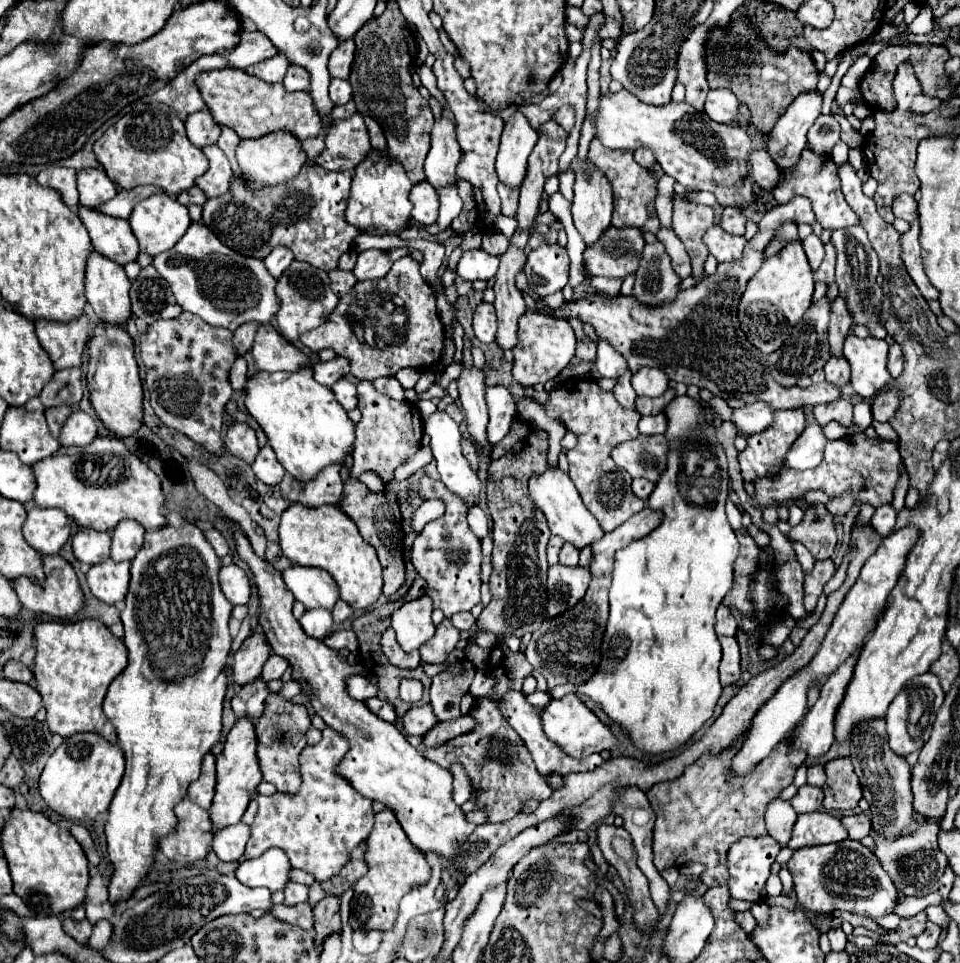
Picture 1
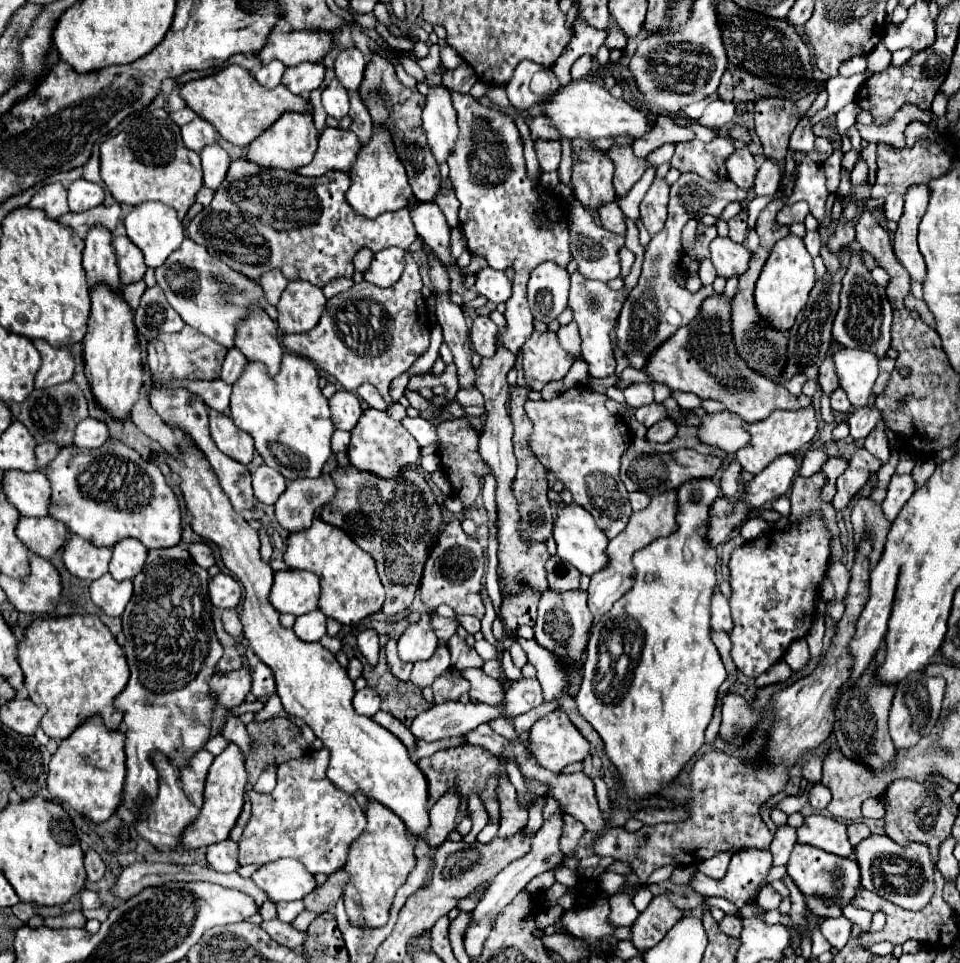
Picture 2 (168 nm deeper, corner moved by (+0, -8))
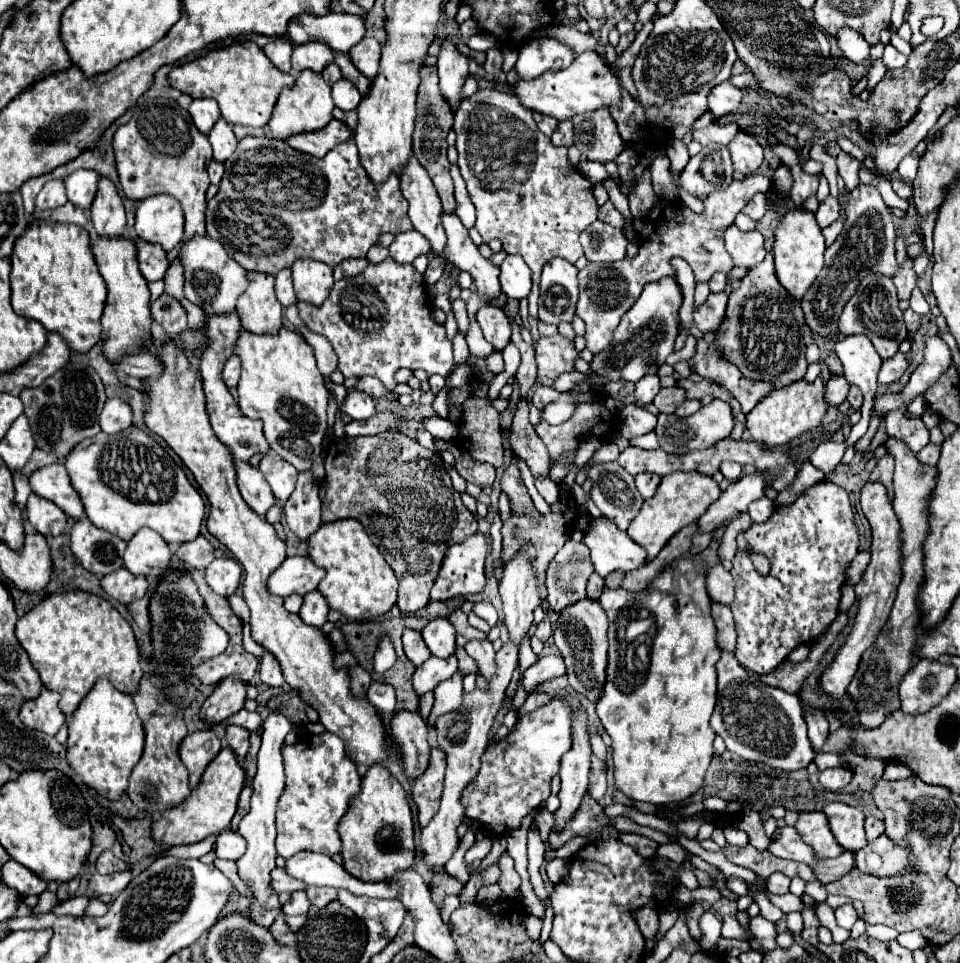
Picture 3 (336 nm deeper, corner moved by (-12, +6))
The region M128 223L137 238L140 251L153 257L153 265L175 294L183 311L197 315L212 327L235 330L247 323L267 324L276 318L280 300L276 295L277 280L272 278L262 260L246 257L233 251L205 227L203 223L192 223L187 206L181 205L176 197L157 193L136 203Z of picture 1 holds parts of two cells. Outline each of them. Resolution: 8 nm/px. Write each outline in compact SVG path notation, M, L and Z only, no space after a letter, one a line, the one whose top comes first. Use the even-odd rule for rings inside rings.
M157 193L136 203L128 219L133 235L137 238L140 251L153 258L165 251L170 251L175 243L183 238L183 234L189 229L191 222L187 206L181 205L176 197L166 193Z
M192 223L183 234L178 243L163 254L156 255L152 263L157 272L165 281L168 287L175 294L175 299L183 311L197 315L204 323L212 327L226 328L229 331L235 330L247 323L267 324L276 318L276 312L280 308L280 300L276 295L277 280L272 278L262 260L246 257L233 251L219 238L205 227L203 223Z

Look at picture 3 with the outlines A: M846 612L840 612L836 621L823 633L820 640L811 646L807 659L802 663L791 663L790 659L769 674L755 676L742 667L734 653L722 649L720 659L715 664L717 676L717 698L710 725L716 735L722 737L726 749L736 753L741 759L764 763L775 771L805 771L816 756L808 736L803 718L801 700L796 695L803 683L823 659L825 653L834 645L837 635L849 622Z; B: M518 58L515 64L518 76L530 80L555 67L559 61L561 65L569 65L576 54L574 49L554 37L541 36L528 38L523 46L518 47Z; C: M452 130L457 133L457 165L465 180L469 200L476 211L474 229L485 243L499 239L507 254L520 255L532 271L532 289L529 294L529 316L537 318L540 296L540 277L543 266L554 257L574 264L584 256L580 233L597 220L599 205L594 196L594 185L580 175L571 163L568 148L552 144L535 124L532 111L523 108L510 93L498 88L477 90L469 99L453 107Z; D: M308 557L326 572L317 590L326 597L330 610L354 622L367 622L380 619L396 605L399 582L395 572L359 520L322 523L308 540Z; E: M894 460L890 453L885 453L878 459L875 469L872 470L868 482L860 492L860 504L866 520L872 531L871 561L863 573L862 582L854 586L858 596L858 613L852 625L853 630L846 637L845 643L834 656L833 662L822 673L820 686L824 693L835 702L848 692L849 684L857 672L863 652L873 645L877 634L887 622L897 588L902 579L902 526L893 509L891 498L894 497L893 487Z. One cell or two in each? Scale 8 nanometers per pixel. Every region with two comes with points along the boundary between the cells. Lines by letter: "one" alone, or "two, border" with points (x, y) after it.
A: two, border (756, 677), (766, 684), (778, 686), (795, 694)
B: one
C: one
D: one
E: two, border (868, 482), (878, 481), (886, 489), (887, 495), (890, 498)

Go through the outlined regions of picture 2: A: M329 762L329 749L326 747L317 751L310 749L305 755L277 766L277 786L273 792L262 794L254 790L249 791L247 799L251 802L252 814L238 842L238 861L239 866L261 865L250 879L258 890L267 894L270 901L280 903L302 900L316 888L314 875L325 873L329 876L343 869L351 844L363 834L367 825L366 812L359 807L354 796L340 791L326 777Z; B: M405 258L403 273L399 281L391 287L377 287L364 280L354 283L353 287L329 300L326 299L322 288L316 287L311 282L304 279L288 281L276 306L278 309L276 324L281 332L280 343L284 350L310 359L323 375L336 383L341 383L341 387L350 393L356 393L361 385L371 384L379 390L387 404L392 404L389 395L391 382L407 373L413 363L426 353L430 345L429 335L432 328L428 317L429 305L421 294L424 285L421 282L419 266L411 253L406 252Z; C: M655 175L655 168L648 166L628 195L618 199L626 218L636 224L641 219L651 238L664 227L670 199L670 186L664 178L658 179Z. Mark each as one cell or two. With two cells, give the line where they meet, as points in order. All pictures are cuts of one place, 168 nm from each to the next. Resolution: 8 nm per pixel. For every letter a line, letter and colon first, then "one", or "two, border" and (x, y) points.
A: two, border (261, 865), (281, 857), (295, 858), (313, 876)
B: two, border (327, 300), (325, 308), (313, 328), (305, 332), (281, 334)
C: two, border (656, 178), (640, 201), (639, 214), (641, 218)

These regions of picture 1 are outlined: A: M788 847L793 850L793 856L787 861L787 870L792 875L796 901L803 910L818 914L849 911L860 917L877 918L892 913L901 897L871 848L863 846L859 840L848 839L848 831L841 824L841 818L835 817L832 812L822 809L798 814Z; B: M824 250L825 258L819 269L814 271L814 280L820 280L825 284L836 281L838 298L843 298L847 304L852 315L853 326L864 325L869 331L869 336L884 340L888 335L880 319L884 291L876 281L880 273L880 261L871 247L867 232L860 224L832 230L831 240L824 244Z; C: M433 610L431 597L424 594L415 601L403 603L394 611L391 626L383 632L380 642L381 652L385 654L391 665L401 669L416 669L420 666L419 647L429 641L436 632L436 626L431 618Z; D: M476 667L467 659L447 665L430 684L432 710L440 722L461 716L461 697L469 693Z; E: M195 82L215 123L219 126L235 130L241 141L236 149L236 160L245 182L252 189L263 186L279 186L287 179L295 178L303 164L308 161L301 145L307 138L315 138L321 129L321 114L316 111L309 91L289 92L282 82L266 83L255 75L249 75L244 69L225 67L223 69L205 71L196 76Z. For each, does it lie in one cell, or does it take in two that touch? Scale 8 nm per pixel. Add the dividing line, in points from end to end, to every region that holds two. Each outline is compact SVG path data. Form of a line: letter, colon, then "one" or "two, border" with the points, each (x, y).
A: two, border (847, 839), (845, 838), (838, 842), (800, 846), (793, 850)
B: two, border (831, 240), (835, 249), (835, 280)
C: two, border (390, 627), (394, 631), (396, 642), (405, 651), (418, 650)
D: one
E: two, border (241, 140), (256, 138), (272, 130), (279, 129), (288, 130), (301, 142)

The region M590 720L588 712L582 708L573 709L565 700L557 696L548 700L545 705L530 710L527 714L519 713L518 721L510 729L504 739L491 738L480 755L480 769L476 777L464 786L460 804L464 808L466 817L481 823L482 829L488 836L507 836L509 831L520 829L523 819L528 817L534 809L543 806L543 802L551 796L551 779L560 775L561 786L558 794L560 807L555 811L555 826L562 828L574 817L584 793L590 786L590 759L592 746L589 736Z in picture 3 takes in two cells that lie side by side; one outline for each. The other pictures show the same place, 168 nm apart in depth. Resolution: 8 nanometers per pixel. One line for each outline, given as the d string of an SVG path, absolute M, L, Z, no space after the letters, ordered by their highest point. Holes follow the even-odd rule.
M557 696L548 700L545 705L530 710L527 714L519 713L518 721L510 729L504 739L491 738L480 755L480 769L476 777L464 786L460 804L466 817L481 823L482 829L488 836L507 836L509 831L520 829L523 819L534 809L543 806L543 802L551 796L551 779L560 773L563 755L572 747L572 714L574 709L565 700Z
M574 709L572 714L572 747L563 755L560 767L561 786L558 794L560 807L555 811L555 826L562 828L574 817L584 793L590 786L592 746L589 736L588 712Z

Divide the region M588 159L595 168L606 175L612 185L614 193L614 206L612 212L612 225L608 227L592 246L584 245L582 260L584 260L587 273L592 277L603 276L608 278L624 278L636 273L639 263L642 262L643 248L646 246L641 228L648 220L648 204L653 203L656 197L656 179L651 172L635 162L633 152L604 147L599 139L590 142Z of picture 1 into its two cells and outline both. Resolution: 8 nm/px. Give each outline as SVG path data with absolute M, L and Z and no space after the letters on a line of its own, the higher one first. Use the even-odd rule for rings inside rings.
M594 138L590 142L588 159L595 168L600 169L606 175L612 185L614 193L614 206L612 212L612 224L617 228L638 227L642 228L648 220L648 204L653 203L656 197L656 179L651 172L635 162L633 152L604 147L599 139Z
M608 227L592 246L584 245L582 260L592 277L624 278L636 273L646 246L641 228Z

